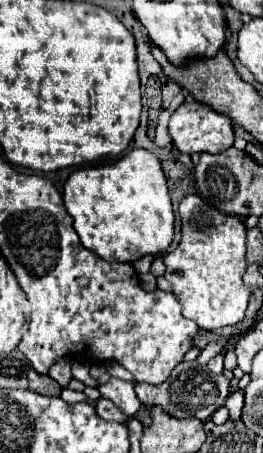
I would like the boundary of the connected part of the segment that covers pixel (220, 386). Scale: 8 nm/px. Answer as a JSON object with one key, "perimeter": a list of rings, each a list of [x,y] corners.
{"perimeter":[[[194,360],[194,362],[180,362],[174,368],[174,372],[170,374],[170,378],[160,386],[138,382],[136,394],[142,404],[146,404],[146,406],[158,404],[158,406],[162,406],[162,410],[166,414],[170,414],[174,418],[198,418],[198,420],[206,422],[220,406],[226,404],[226,398],[230,394],[230,382],[222,374],[212,374],[208,370],[208,366],[200,366]]]}

